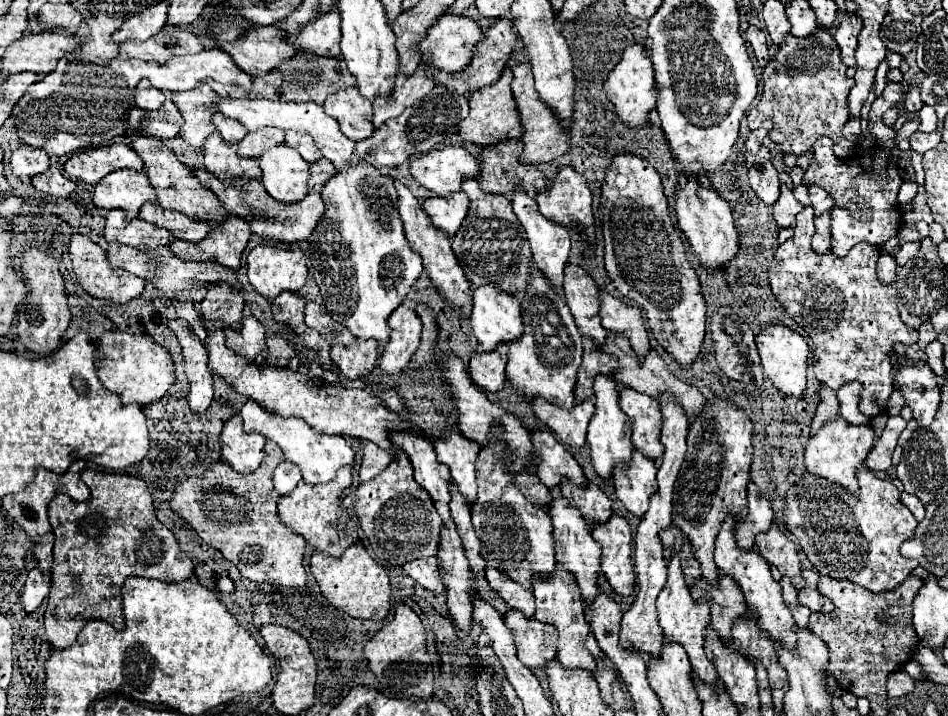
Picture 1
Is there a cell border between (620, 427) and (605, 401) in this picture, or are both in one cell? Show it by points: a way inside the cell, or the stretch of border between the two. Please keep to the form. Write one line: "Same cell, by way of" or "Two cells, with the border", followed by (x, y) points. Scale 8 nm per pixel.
Same cell, by way of (612, 415)

